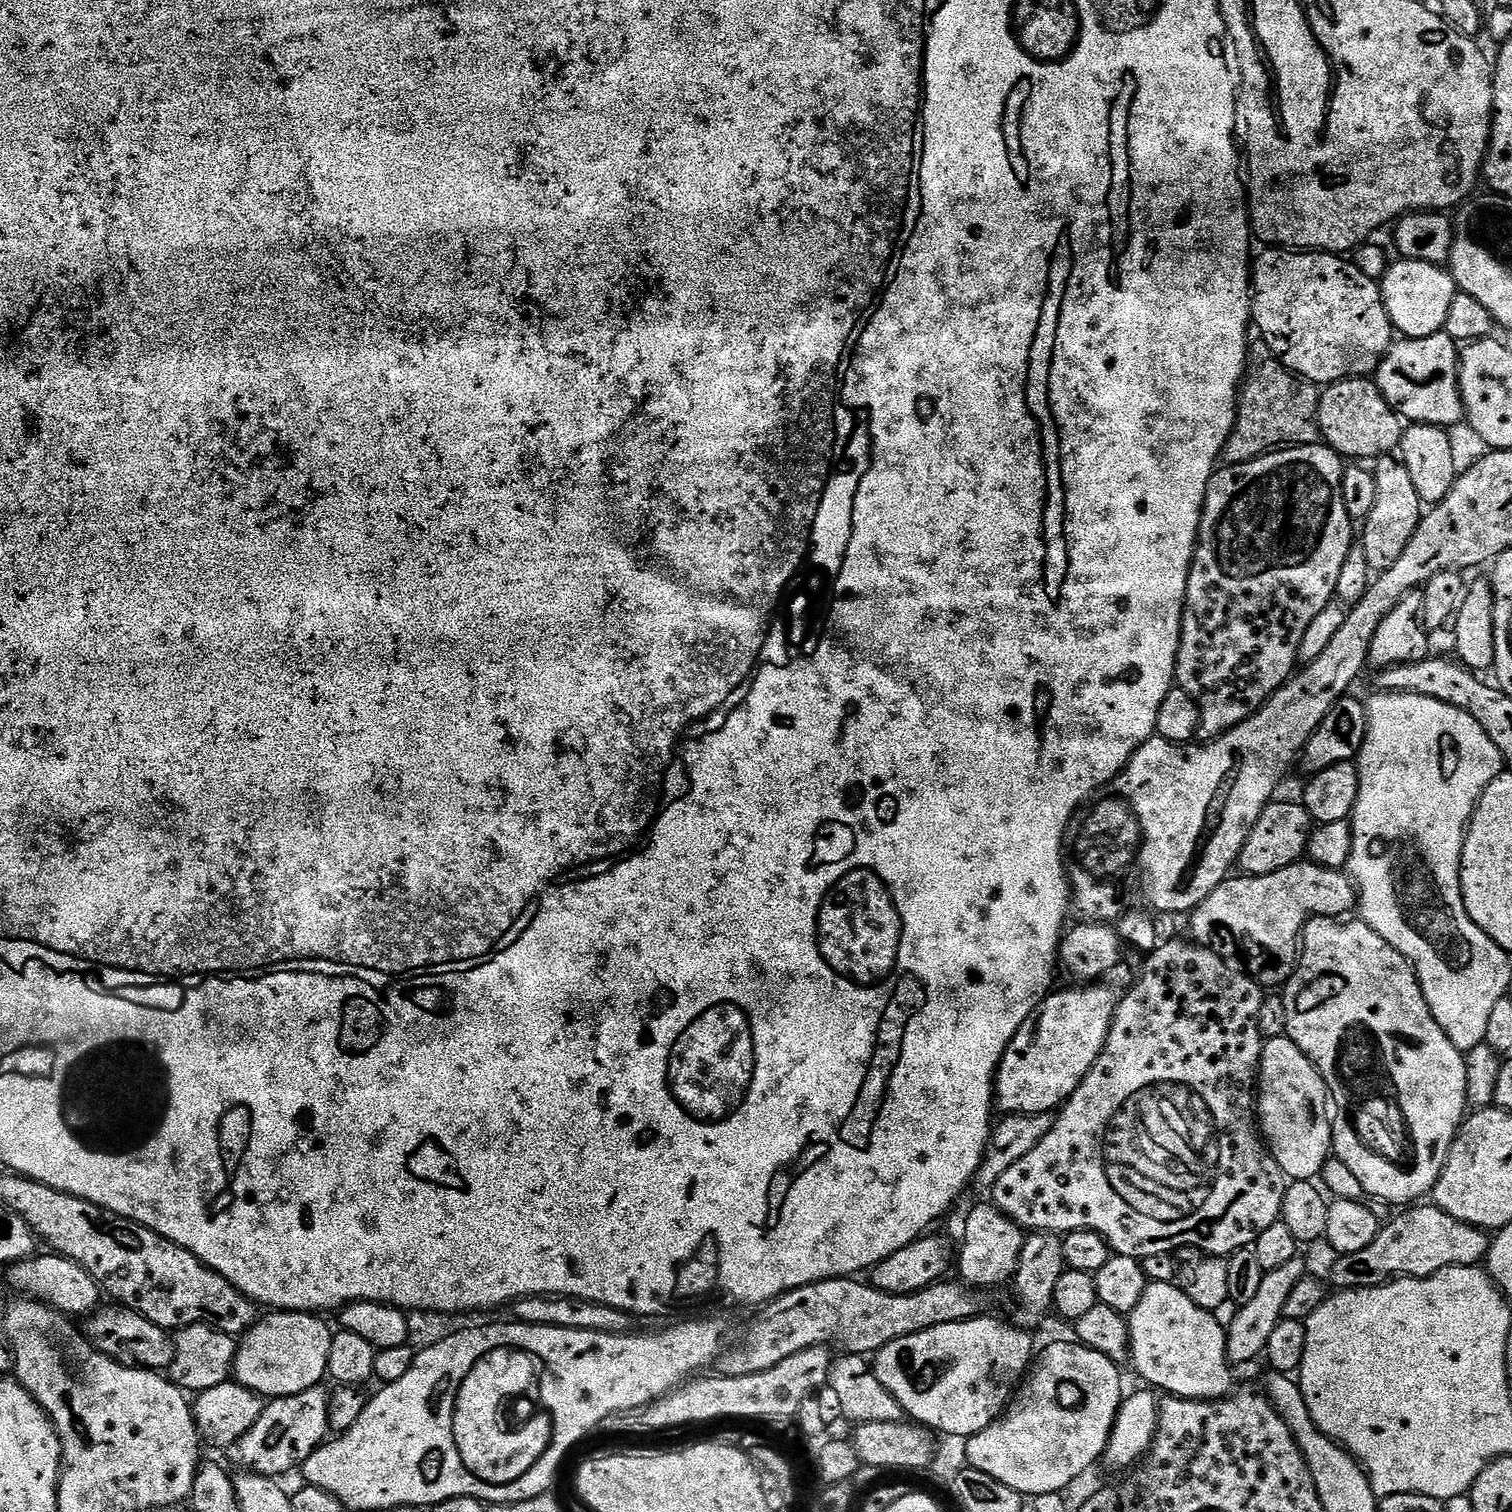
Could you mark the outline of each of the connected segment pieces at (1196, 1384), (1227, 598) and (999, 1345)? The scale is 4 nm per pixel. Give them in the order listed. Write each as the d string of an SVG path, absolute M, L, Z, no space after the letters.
M1158 1282L1157 1284L1149 1283L1146 1290L1142 1294L1141 1300L1138 1301L1138 1306L1134 1306L1134 1310L1127 1313L1128 1329L1130 1330L1130 1364L1131 1367L1136 1367L1136 1372L1145 1380L1153 1389L1161 1388L1161 1393L1170 1396L1179 1396L1181 1400L1223 1400L1225 1396L1233 1391L1232 1372L1228 1362L1228 1334L1225 1325L1220 1325L1219 1315L1216 1312L1207 1312L1202 1306L1194 1306L1194 1302L1190 1302L1190 1298L1180 1287L1179 1283L1173 1282Z
M1321 442L1318 444L1297 444L1285 446L1279 450L1255 456L1250 462L1230 464L1217 467L1212 474L1212 481L1208 483L1206 498L1204 499L1204 516L1200 520L1200 535L1196 542L1196 550L1192 557L1192 565L1188 568L1188 589L1184 599L1184 621L1180 631L1180 649L1176 659L1175 683L1200 707L1200 725L1196 731L1196 740L1207 742L1216 740L1226 734L1234 726L1249 720L1269 698L1297 671L1298 657L1302 638L1306 629L1328 604L1333 603L1336 596L1338 578L1342 566L1346 563L1354 545L1352 528L1354 521L1348 517L1346 502L1342 498L1342 478L1346 464L1339 452Z
M977 1318L963 1320L961 1324L934 1326L930 1330L898 1338L875 1353L874 1371L878 1382L882 1382L882 1386L886 1386L890 1394L894 1394L905 1417L911 1418L925 1429L967 1438L986 1430L986 1426L993 1424L1007 1409L1014 1393L1034 1363L1034 1348L1032 1352L1031 1342L1024 1337L1027 1335L1011 1323L999 1324L996 1320L988 1319Z

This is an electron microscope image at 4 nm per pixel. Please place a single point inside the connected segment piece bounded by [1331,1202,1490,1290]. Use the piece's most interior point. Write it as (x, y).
(1420, 1242)

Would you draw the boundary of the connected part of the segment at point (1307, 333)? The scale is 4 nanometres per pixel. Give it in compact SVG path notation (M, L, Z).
M1268 246L1263 249L1265 252L1260 257L1257 255L1251 261L1250 271L1252 274L1252 318L1254 328L1264 335L1263 343L1269 352L1298 376L1303 376L1306 380L1311 380L1317 386L1327 386L1333 384L1335 380L1350 380L1354 376L1371 377L1375 373L1376 367L1384 359L1388 352L1388 347L1394 343L1394 329L1390 318L1386 314L1384 299L1380 293L1380 285L1375 280L1371 280L1362 272L1351 259L1340 254L1321 252L1319 250L1293 250L1283 246Z

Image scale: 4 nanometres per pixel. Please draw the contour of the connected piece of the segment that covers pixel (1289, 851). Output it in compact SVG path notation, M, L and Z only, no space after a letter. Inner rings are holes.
M1279 800L1268 804L1266 810L1262 810L1262 818L1254 822L1254 830L1250 830L1250 838L1246 838L1246 846L1242 846L1238 861L1241 873L1265 876L1305 859L1314 827L1312 815L1305 810L1303 803Z

